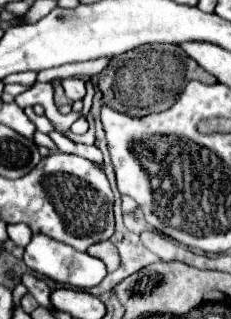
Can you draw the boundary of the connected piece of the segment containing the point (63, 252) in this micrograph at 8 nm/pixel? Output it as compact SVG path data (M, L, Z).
M34 235L32 237L32 241L24 249L24 263L34 273L40 273L40 275L50 277L58 283L72 285L72 287L78 287L78 289L94 287L106 277L106 267L100 259L94 259L88 253L78 253L74 247L70 247L66 243L60 243L60 241L54 241L46 235Z

